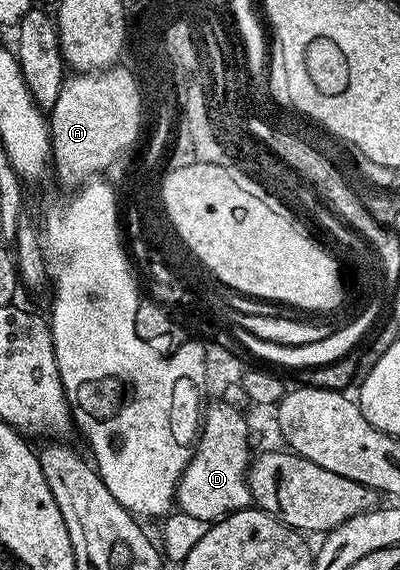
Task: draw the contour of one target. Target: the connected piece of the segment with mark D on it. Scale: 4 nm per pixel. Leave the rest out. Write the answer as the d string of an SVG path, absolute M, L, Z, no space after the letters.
M215 398L211 404L209 401L205 405L194 456L176 489L177 507L194 518L213 522L242 508L251 507L248 483L248 469L252 459L250 424L242 417L242 413L241 407L234 407L221 398Z

